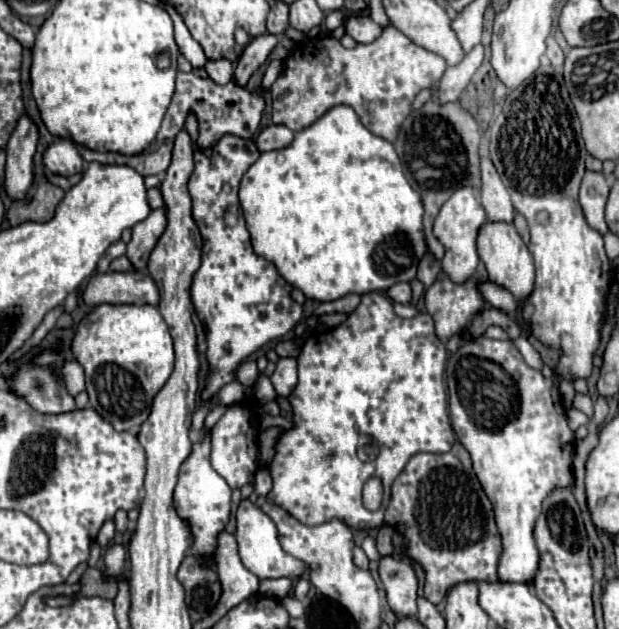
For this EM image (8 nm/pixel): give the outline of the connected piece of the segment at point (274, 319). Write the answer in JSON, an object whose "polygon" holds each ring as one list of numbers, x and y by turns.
{"polygon":[[223,136,217,146,213,148,213,156,207,158,203,152,195,152,195,170,189,178,189,194,193,198,193,218,201,230,203,238,203,258,201,258,201,268,193,276,191,284,191,298,195,312,199,320,205,326,207,334,207,380,205,388,201,392,201,400,209,402,215,398,215,394,229,382,235,380,235,372,239,364,249,358,257,348,263,344,287,336,303,318,303,308,293,302,291,294,291,284,287,284,275,266,265,260,263,256,257,256,251,246,251,238,243,220,241,204,237,198,239,192,239,182,241,176,247,172,247,168,259,158,259,150,253,140,243,140,237,136]]}

